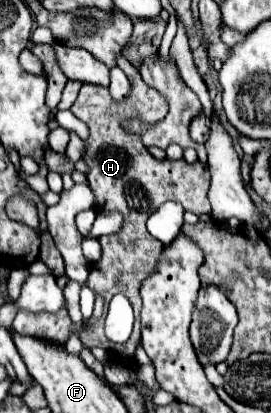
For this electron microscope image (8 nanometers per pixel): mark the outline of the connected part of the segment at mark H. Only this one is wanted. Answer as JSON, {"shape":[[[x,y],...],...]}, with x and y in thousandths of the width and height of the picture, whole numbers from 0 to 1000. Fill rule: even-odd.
{"shape":[[[454,133],[432,138],[428,155],[435,162],[458,162],[458,177],[487,199],[487,228],[472,232],[472,242],[421,247],[406,237],[399,213],[306,203],[295,213],[295,237],[273,247],[258,266],[280,276],[280,286],[317,298],[332,317],[332,339],[317,339],[310,387],[332,402],[325,441],[354,475],[354,504],[369,513],[435,508],[458,518],[465,533],[450,562],[362,576],[376,596],[376,625],[354,639],[339,639],[317,692],[347,712],[369,712],[384,722],[384,751],[399,746],[399,731],[421,712],[458,712],[494,741],[502,780],[494,780],[494,804],[465,833],[421,833],[384,814],[384,770],[362,770],[347,789],[303,785],[295,823],[310,838],[369,838],[421,872],[480,881],[517,833],[517,799],[509,799],[509,760],[524,746],[517,692],[554,663],[568,663],[576,639],[605,605],[598,586],[576,581],[539,557],[539,533],[613,484],[642,484],[672,494],[686,508],[708,508],[716,518],[775,518],[775,489],[760,479],[775,455],[775,412],[745,392],[694,397],[686,387],[576,387],[517,344],[509,324],[450,320],[450,291],[509,286],[531,300],[576,300],[613,281],[620,262],[613,262],[613,242],[598,242],[598,232],[583,232],[583,223],[568,223],[568,213],[554,213],[524,194],[517,174]]]}

